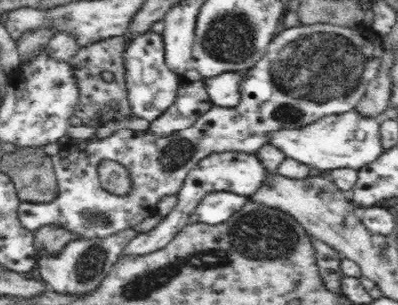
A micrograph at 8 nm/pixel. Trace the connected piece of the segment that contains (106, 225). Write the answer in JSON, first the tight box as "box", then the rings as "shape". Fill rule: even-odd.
{"box":[18,24,382,238],"shape":[[[332,24],[298,25],[282,30],[268,45],[268,52],[256,62],[240,81],[238,105],[231,108],[212,106],[203,113],[188,129],[173,133],[172,136],[155,136],[150,130],[134,131],[124,127],[106,138],[79,140],[76,145],[61,147],[60,151],[50,156],[56,177],[59,195],[51,202],[21,201],[18,217],[21,224],[30,231],[46,225],[57,225],[71,231],[79,238],[108,237],[138,225],[144,218],[157,211],[160,199],[177,195],[185,176],[194,169],[197,161],[211,153],[224,150],[241,150],[254,153],[269,143],[269,133],[281,129],[298,129],[314,124],[323,117],[338,115],[355,109],[356,104],[365,96],[367,83],[372,81],[379,70],[382,58],[381,37],[370,28],[346,28]],[[112,160],[121,163],[131,179],[132,191],[121,197],[112,195],[101,187],[97,169],[102,162]]]}

